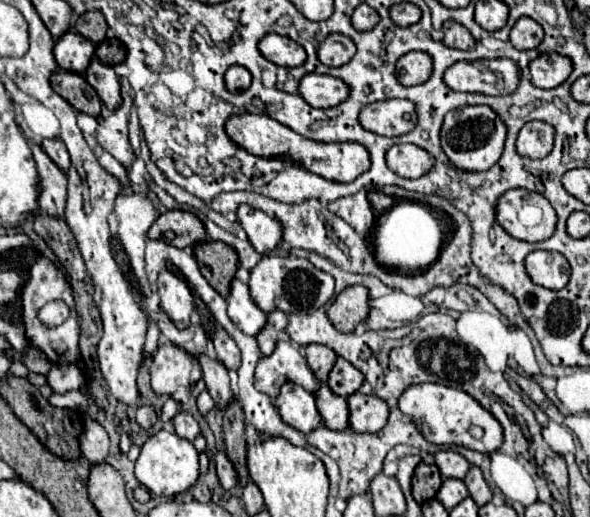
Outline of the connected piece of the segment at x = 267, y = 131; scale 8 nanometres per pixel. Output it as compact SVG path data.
M241 114L231 116L227 122L227 134L235 144L245 148L251 154L257 156L277 156L277 154L289 154L293 160L301 162L307 170L335 182L353 182L357 176L369 170L369 152L363 144L353 142L339 142L339 144L323 144L313 142L307 138L301 138L291 128L279 124L277 120L265 116L265 114Z

